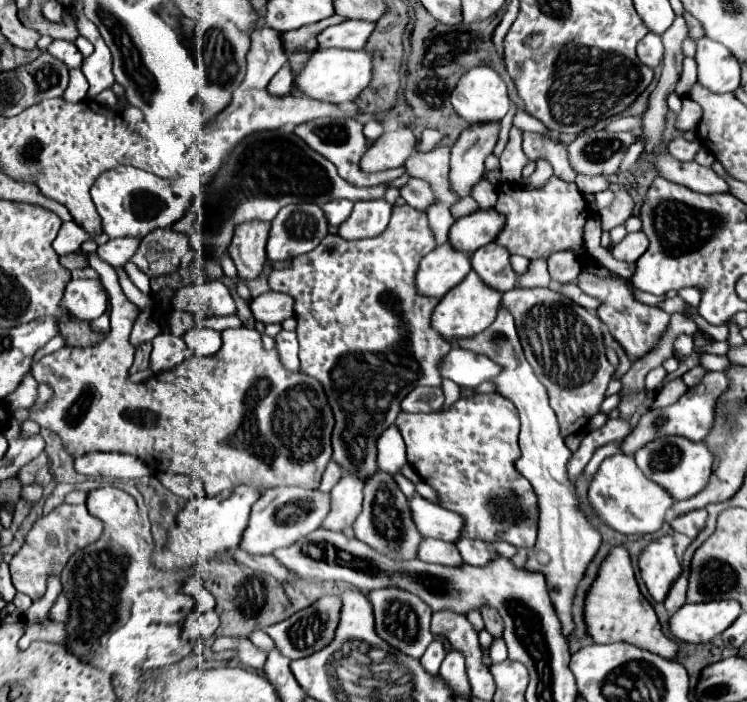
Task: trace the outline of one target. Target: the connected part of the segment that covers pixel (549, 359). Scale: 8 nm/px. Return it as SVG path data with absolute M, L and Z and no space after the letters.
M512 288L502 296L502 306L514 316L526 360L548 390L562 436L580 432L598 412L614 374L614 366L606 360L598 314L550 288Z

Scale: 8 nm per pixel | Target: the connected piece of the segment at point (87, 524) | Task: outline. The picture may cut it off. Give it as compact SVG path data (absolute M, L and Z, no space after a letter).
M60 504L54 508L48 516L42 516L36 520L32 530L26 536L26 542L22 550L10 560L10 574L12 584L18 592L30 596L32 600L40 600L46 592L46 580L48 576L60 574L60 570L66 566L70 554L74 550L80 550L82 546L98 540L102 534L102 522L88 514L84 504Z

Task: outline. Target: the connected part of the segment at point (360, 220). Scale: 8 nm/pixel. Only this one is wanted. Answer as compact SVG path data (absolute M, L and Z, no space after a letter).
M386 200L356 202L348 220L338 228L338 234L344 240L362 240L380 236L390 220L392 206Z

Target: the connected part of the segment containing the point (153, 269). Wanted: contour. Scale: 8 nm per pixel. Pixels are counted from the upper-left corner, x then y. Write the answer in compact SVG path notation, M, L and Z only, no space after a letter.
M172 228L154 230L150 238L144 238L130 258L138 270L146 276L156 278L164 274L172 274L178 270L182 256L188 252L188 238Z

